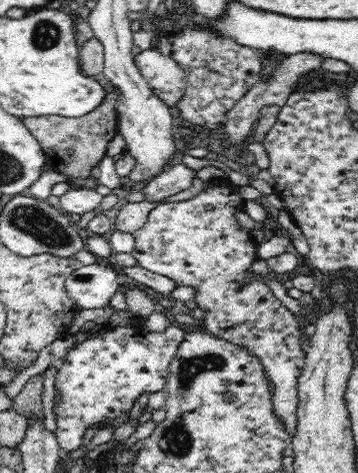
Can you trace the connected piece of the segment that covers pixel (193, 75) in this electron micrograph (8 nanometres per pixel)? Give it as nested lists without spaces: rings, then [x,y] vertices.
[[[201,23],[185,26],[177,36],[161,36],[154,47],[169,55],[185,71],[186,91],[176,107],[183,120],[193,125],[214,129],[225,124],[229,108],[233,108],[261,76],[262,60],[258,50],[238,44]]]

